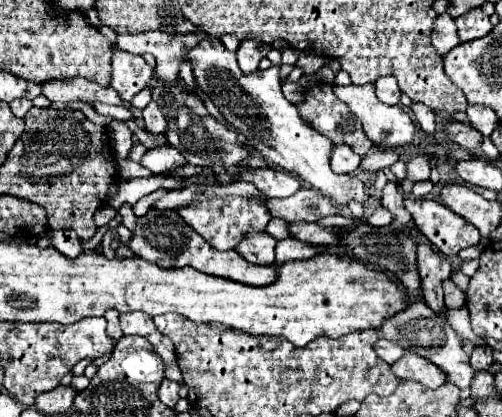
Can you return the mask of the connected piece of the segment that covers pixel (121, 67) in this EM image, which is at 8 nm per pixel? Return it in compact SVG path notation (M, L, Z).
M99 23L99 31L111 41L113 47L111 87L119 93L121 99L131 101L133 95L137 95L143 87L149 85L153 77L153 69L145 63L141 55L129 55L129 51L117 51L117 33L113 33L113 27Z

